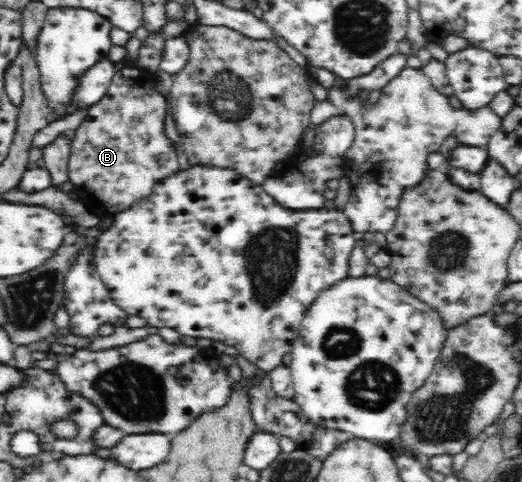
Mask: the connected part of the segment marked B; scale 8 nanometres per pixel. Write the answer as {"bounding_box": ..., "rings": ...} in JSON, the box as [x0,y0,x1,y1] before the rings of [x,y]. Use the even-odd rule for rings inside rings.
{"bounding_box":[68,67,180,216],"rings":[[[119,67],[112,83],[98,103],[88,107],[86,119],[74,130],[68,158],[69,180],[75,185],[77,198],[93,212],[107,211],[113,216],[145,200],[154,185],[180,170],[176,149],[166,137],[164,123],[169,113],[169,100],[155,89],[154,81],[144,77],[138,68]]]}

